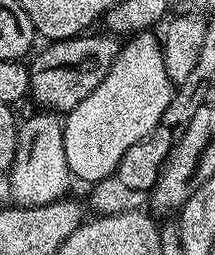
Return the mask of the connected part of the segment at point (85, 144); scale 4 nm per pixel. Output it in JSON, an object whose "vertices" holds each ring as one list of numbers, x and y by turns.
{"vertices":[[146,31,137,32,131,37,114,58,112,69,108,71,106,78,102,78,102,82,98,82,98,86,94,86,94,90,90,90,90,94,86,94,86,98,82,98,82,102,78,102,78,106,74,106,71,112,63,117,68,171,75,179,77,176,78,179,85,180,88,186,99,183,115,171,122,154,126,154,130,146,146,138,146,134,150,134,150,130,158,126,166,106,170,106,174,81,166,74,161,37,152,35,156,34]]}

